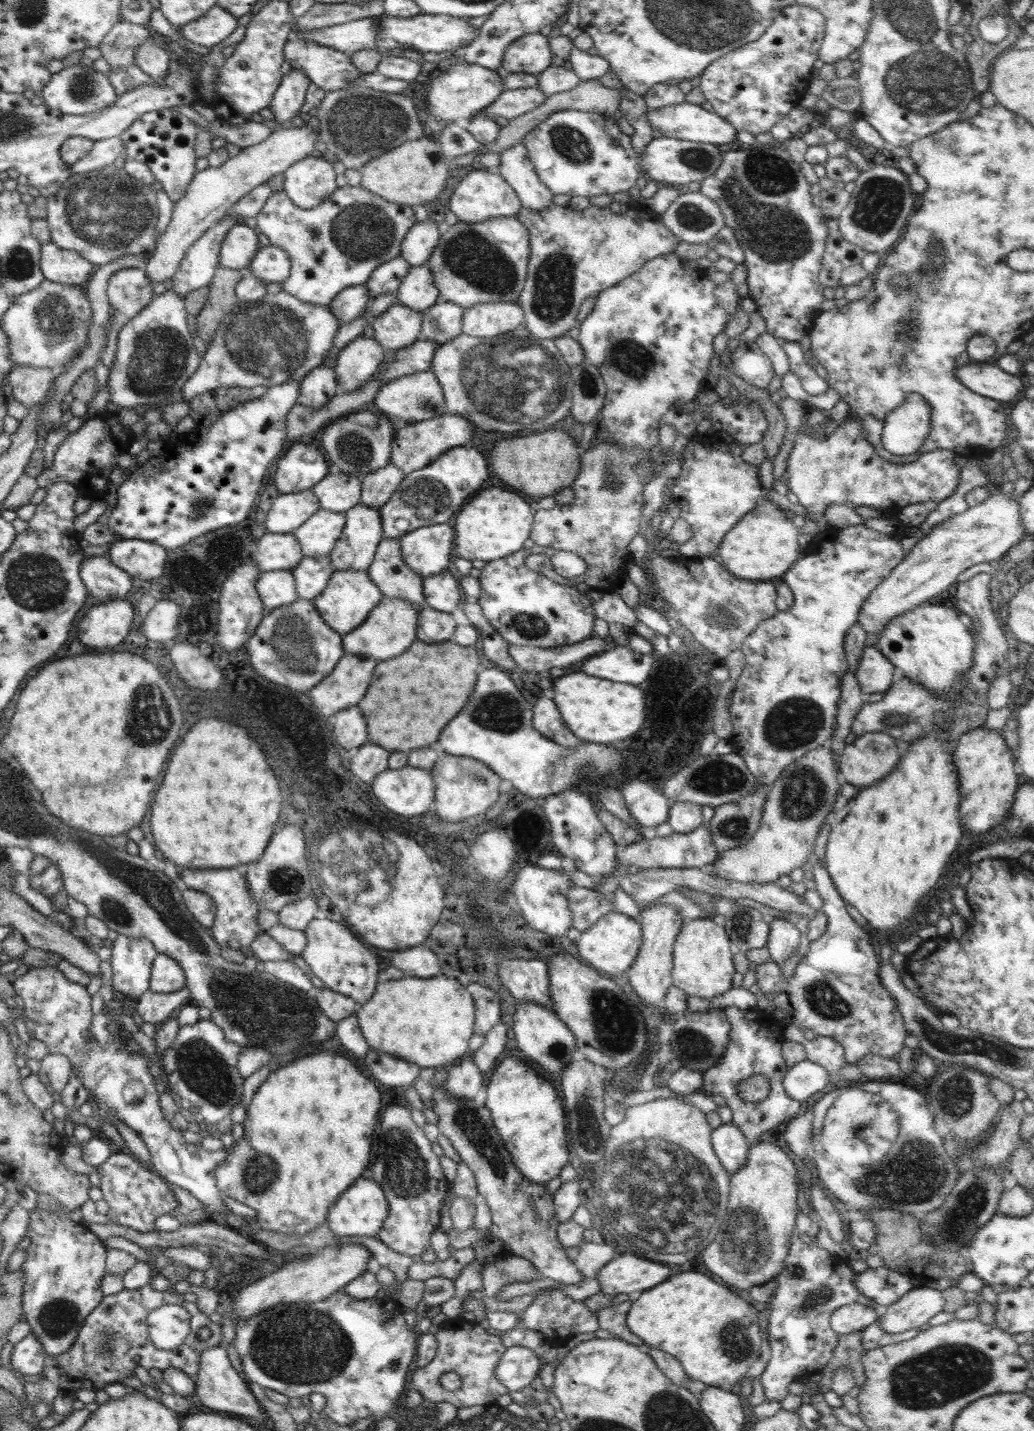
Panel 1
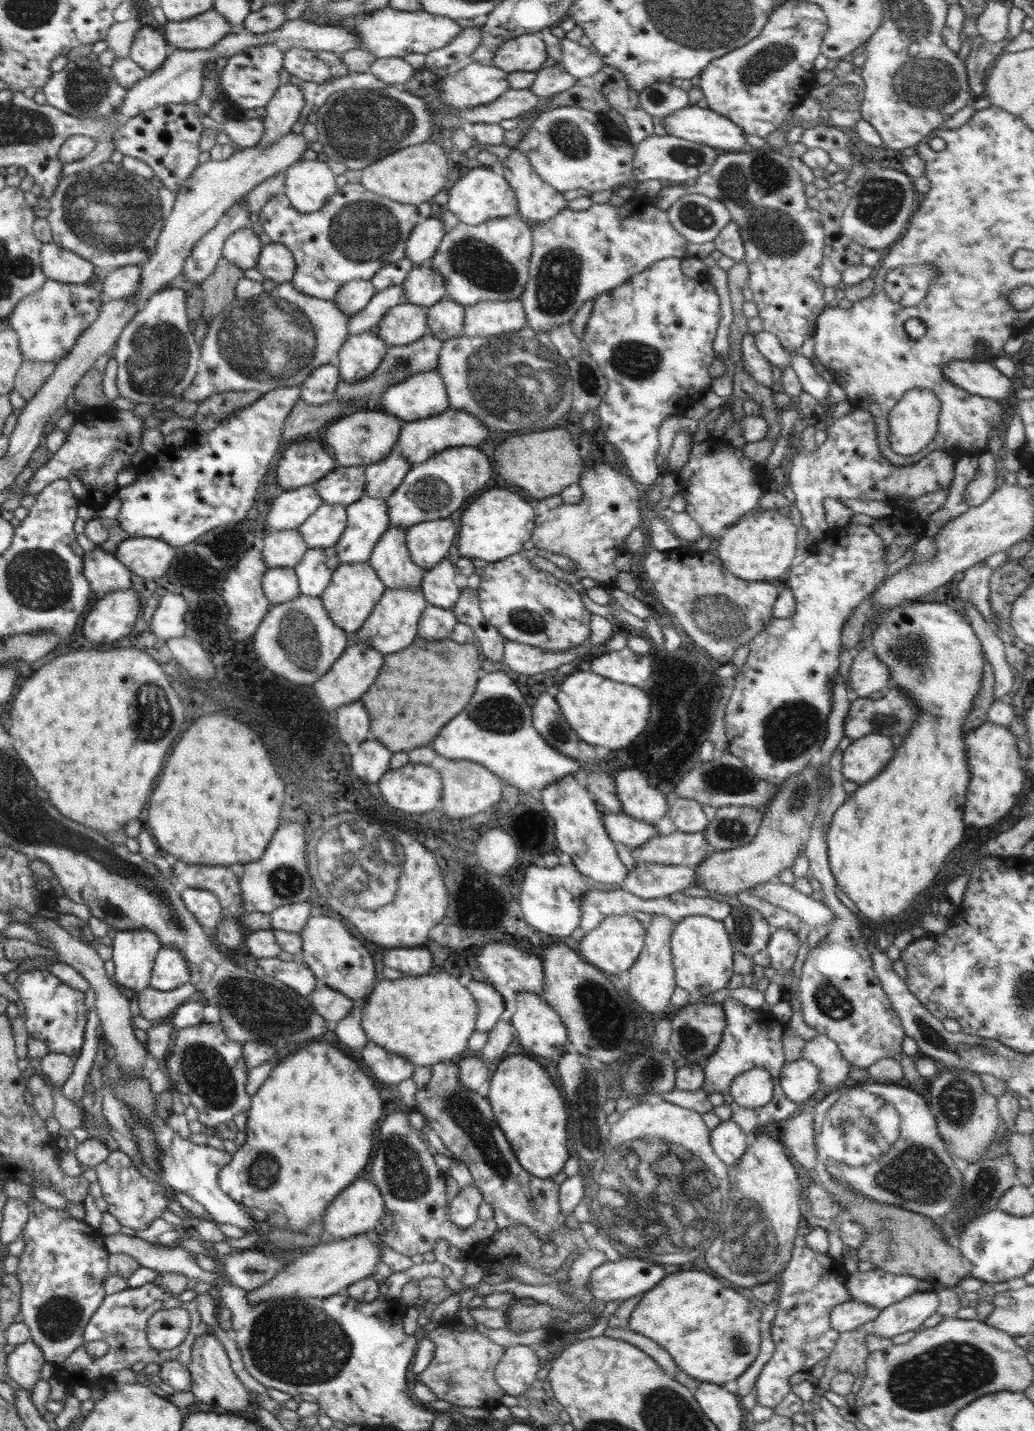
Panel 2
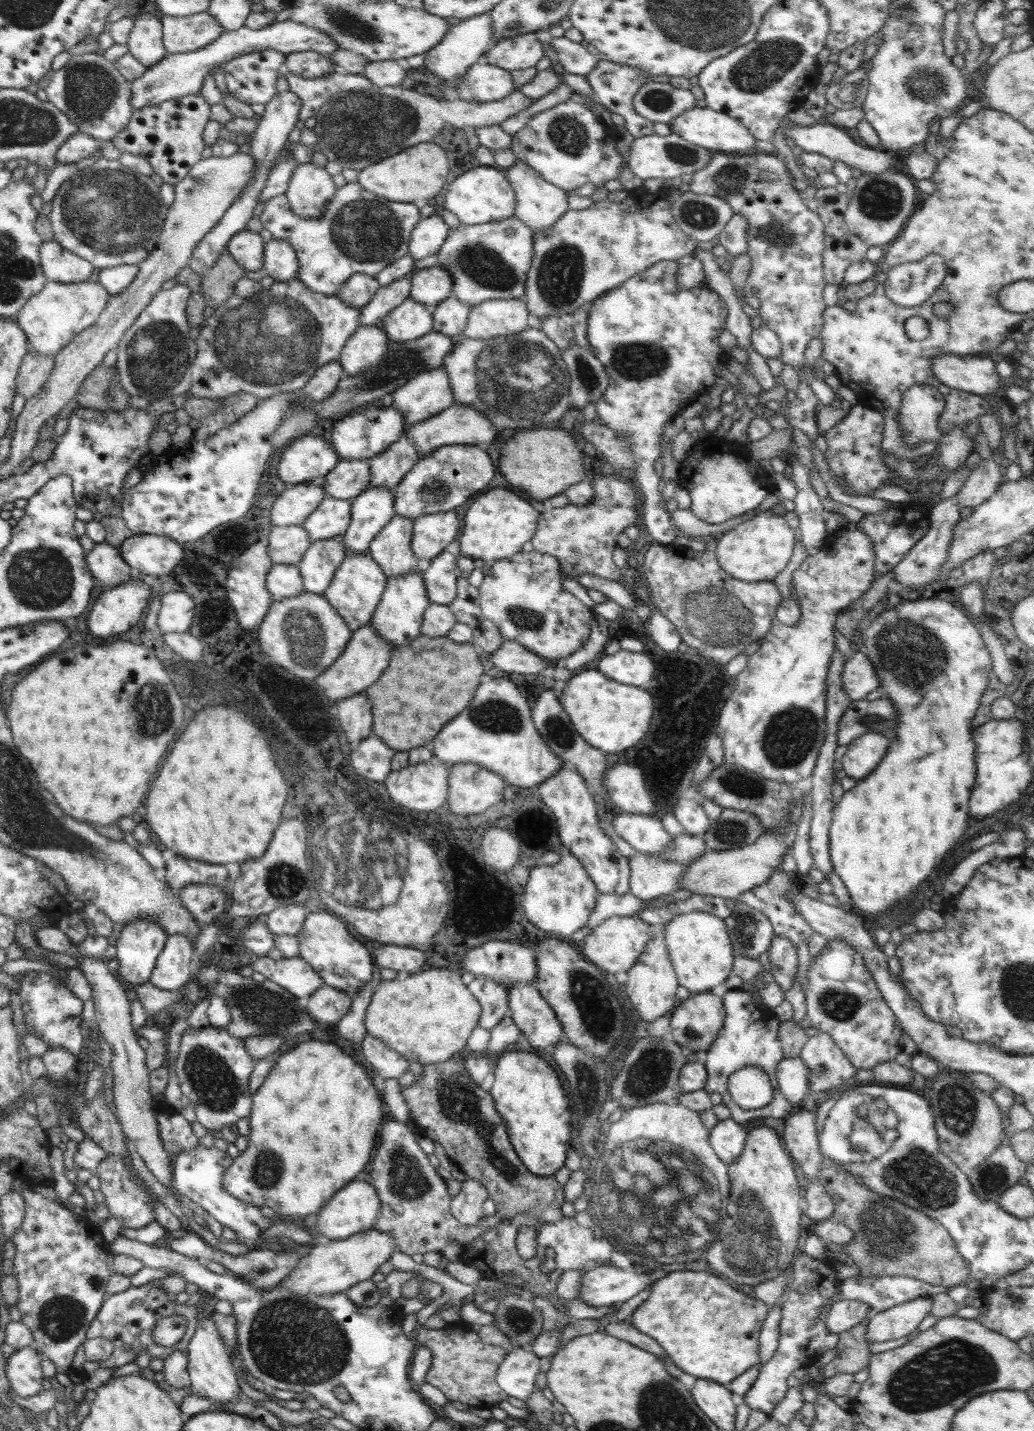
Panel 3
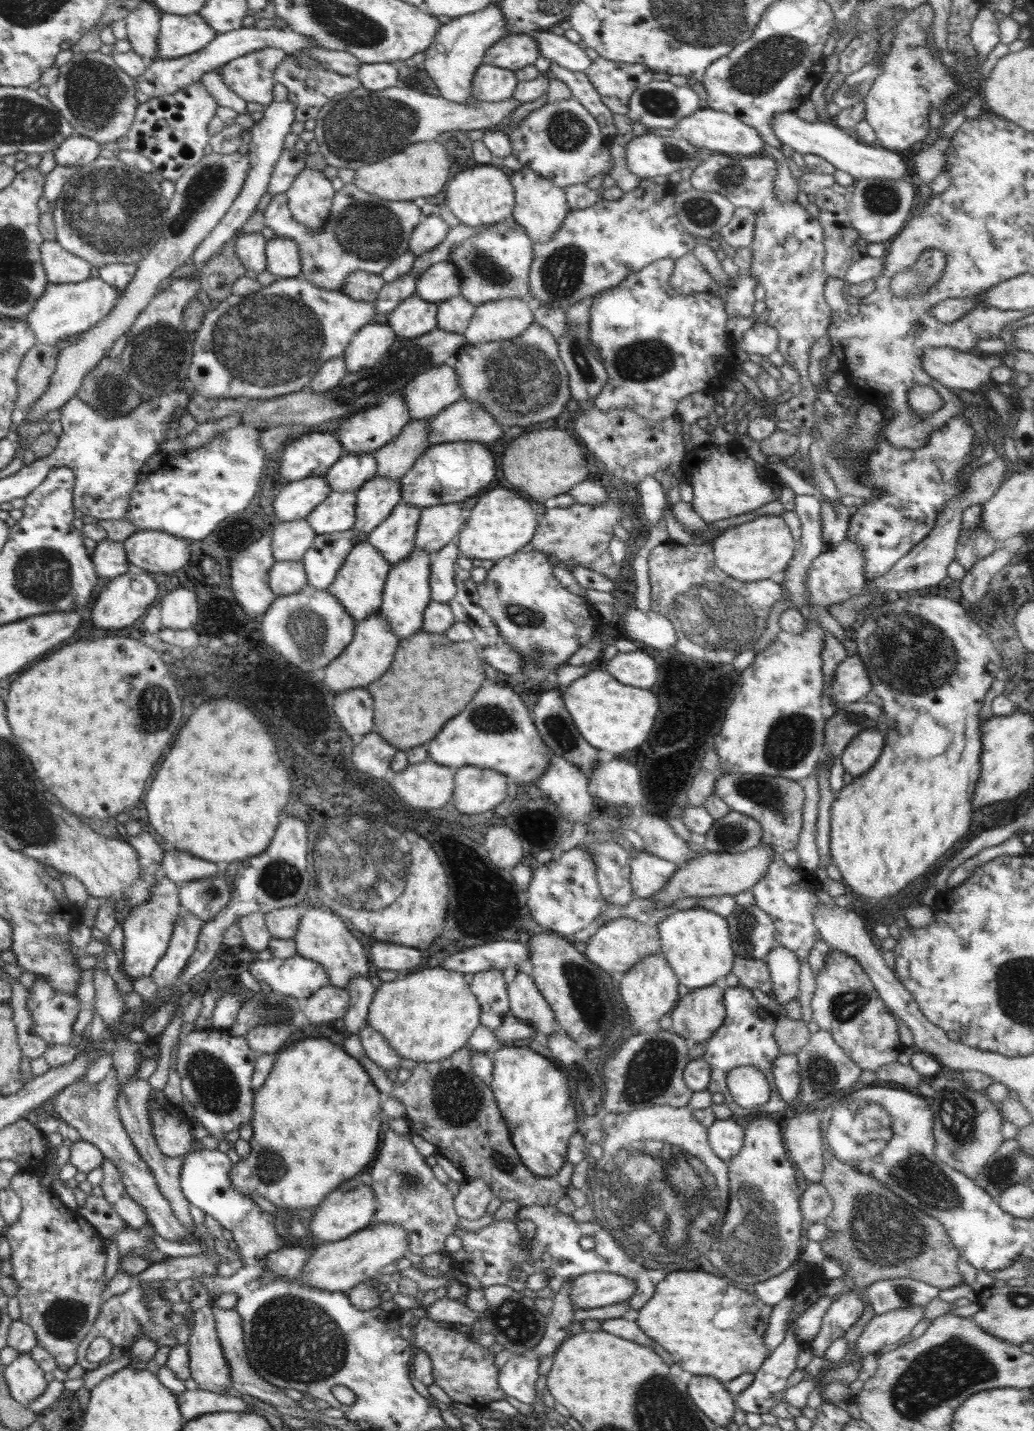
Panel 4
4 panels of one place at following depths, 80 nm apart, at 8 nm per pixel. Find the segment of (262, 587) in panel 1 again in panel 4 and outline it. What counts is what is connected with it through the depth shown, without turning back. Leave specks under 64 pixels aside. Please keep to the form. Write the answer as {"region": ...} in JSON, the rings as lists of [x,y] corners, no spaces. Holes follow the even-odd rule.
{"region":[[[275,561],[269,572],[269,585],[278,597],[303,589],[308,579],[302,561]]]}

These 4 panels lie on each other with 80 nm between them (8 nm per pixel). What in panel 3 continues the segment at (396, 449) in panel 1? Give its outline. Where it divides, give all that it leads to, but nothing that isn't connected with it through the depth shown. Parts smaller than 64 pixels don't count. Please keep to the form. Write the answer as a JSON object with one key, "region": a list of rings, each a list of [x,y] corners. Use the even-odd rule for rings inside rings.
{"region":[[[453,403],[447,410],[442,410],[423,422],[408,426],[406,436],[417,448],[420,458],[442,445],[476,445],[486,450],[486,446],[494,440],[497,433],[498,430],[488,422],[488,418],[484,418],[484,414],[480,414],[472,406]]]}

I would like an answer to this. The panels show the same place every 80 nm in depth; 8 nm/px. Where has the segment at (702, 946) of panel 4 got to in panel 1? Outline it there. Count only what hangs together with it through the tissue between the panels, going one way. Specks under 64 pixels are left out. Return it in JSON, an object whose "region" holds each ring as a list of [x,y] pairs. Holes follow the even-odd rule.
{"region":[[[702,917],[687,920],[673,942],[672,982],[690,996],[710,1000],[732,988],[732,976],[736,974],[732,943],[723,925],[717,925]]]}

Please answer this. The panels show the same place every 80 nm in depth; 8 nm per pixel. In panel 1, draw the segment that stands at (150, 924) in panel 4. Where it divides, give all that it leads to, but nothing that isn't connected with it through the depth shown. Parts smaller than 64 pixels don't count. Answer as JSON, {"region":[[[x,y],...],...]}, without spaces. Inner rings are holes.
{"region":[[[118,936],[112,944],[115,993],[129,1005],[149,990],[153,962],[158,956],[148,939]]]}

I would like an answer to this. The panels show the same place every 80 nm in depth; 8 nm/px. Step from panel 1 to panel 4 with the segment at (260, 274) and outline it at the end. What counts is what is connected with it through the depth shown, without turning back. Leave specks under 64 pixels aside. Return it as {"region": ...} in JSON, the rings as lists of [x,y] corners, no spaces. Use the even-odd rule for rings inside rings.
{"region":[[[274,235],[267,240],[267,270],[276,278],[292,278],[301,274],[301,260],[298,245],[289,238]]]}

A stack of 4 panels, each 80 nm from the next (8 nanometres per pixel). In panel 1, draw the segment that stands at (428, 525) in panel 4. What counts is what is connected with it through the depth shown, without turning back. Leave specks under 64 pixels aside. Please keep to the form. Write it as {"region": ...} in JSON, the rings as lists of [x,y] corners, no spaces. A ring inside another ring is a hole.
{"region":[[[448,523],[423,526],[400,540],[404,562],[421,578],[452,567],[450,552],[455,530]]]}

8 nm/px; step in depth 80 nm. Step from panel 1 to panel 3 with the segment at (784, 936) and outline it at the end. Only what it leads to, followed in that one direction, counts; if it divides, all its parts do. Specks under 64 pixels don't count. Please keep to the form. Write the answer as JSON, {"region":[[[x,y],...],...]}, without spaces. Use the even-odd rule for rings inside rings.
{"region":[[[775,936],[770,946],[771,948],[768,948],[766,952],[769,955],[772,976],[774,976],[776,984],[784,992],[788,992],[792,988],[798,972],[796,945],[783,936]]]}

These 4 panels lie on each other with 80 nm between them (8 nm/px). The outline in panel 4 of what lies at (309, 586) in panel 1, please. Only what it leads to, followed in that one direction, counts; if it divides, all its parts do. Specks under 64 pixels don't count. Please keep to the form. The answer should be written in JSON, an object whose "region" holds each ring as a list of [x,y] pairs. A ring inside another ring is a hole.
{"region":[[[352,529],[316,535],[312,547],[308,548],[301,560],[308,585],[320,590],[327,589],[334,582],[356,541]]]}

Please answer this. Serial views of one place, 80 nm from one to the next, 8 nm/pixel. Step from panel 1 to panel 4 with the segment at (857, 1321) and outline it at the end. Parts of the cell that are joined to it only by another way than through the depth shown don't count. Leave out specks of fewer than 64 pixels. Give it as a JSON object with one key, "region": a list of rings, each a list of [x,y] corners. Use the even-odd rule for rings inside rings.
{"region":[[[845,1289],[832,1300],[821,1319],[821,1327],[811,1343],[814,1356],[825,1357],[830,1343],[844,1336],[844,1333],[861,1317],[864,1312],[864,1301],[860,1296]]]}

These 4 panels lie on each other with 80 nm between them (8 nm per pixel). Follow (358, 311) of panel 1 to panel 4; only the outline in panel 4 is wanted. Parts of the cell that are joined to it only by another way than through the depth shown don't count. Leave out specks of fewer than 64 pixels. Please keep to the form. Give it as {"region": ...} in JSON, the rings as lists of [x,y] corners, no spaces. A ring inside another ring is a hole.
{"region":[[[359,270],[348,274],[340,289],[350,298],[368,302],[376,300],[385,283],[385,280],[379,274]]]}

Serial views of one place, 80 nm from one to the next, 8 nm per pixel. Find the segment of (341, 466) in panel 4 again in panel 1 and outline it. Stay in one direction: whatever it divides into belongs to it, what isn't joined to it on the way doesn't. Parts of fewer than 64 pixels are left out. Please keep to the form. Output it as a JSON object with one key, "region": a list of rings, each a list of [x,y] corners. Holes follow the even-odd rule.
{"region":[[[332,467],[326,477],[314,486],[314,493],[319,500],[320,506],[324,510],[332,512],[345,513],[353,506],[360,504],[361,497],[361,480],[354,474],[344,474],[344,472],[338,472],[336,467]]]}

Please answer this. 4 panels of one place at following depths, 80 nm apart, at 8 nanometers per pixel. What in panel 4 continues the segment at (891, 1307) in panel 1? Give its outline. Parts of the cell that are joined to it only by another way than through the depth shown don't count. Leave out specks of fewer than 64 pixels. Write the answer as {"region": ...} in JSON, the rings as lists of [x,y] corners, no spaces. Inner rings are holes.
{"region":[[[911,1306],[891,1310],[886,1314],[875,1314],[857,1338],[855,1352],[846,1358],[862,1358],[868,1354],[877,1354],[887,1344],[901,1344],[910,1339],[912,1328],[923,1319],[925,1306]]]}

